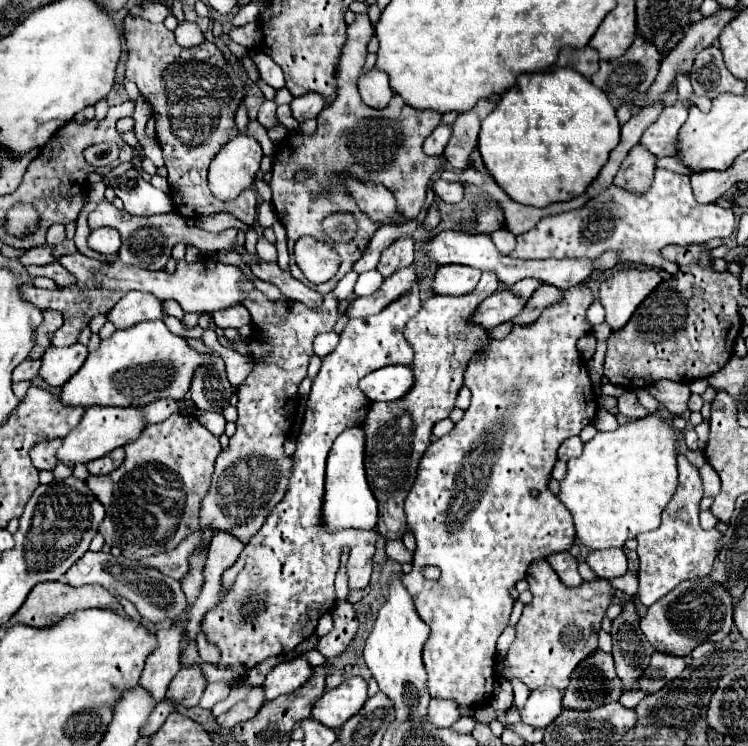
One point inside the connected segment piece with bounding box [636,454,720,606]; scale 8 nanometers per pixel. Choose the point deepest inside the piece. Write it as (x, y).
(678, 550)

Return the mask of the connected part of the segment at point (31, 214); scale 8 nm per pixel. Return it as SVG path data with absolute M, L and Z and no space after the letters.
M18 204L8 212L6 228L14 236L24 236L36 228L36 222L38 222L38 212L34 212L34 208L28 204Z

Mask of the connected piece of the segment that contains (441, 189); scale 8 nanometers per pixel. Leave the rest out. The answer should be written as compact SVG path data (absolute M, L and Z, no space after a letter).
M436 180L434 182L434 192L440 196L444 202L458 204L464 198L464 184L462 182L446 182L446 180Z

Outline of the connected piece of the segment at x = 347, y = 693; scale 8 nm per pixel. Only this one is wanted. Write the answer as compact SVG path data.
M360 676L346 678L336 690L328 690L312 708L312 718L328 728L342 726L368 700L368 684Z

